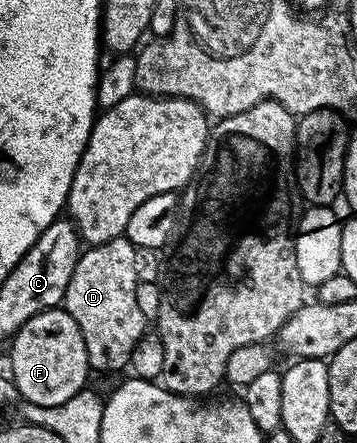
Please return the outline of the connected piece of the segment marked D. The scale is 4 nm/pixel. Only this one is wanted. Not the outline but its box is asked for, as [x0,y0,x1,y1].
[64,236,146,371]

